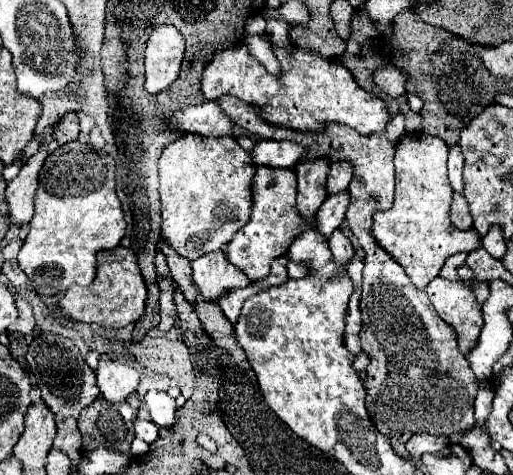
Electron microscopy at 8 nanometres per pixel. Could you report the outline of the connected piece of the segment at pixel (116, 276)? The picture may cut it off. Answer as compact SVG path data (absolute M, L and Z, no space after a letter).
M116 246L112 250L102 250L96 254L96 278L90 286L70 286L64 296L58 300L58 310L64 318L76 322L100 324L106 330L120 330L128 324L134 324L146 306L146 286L138 268L138 258L130 248Z

